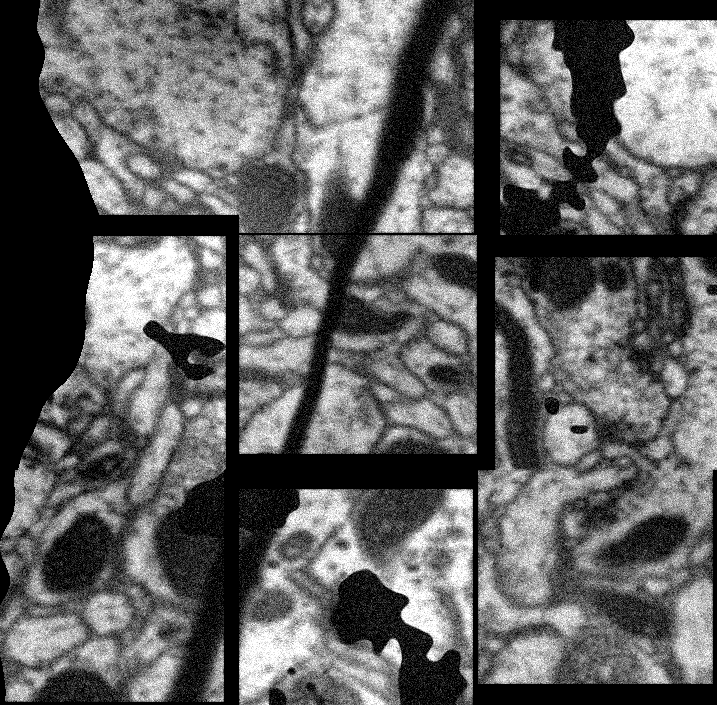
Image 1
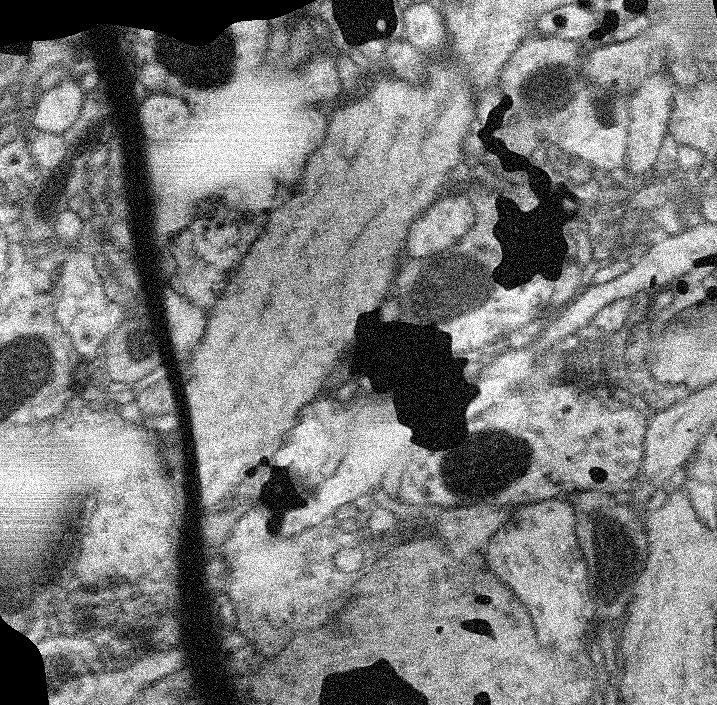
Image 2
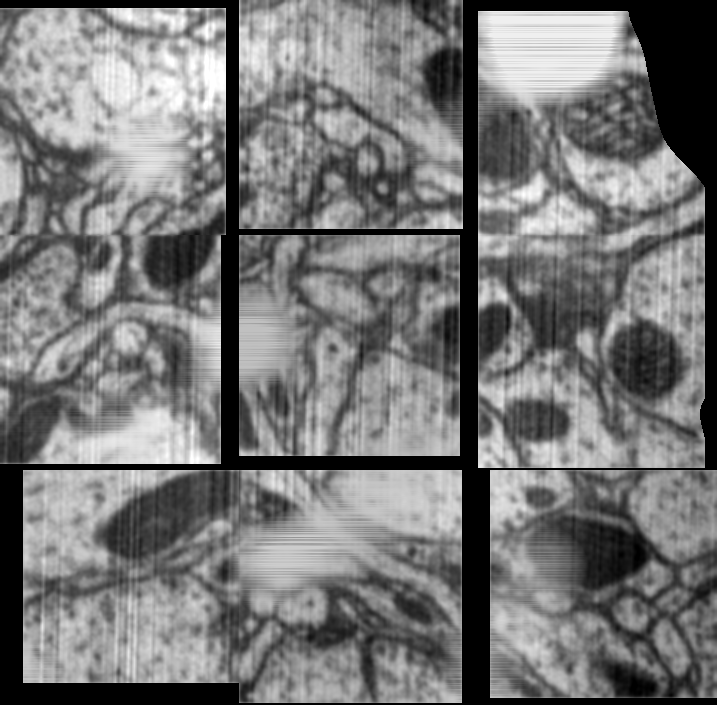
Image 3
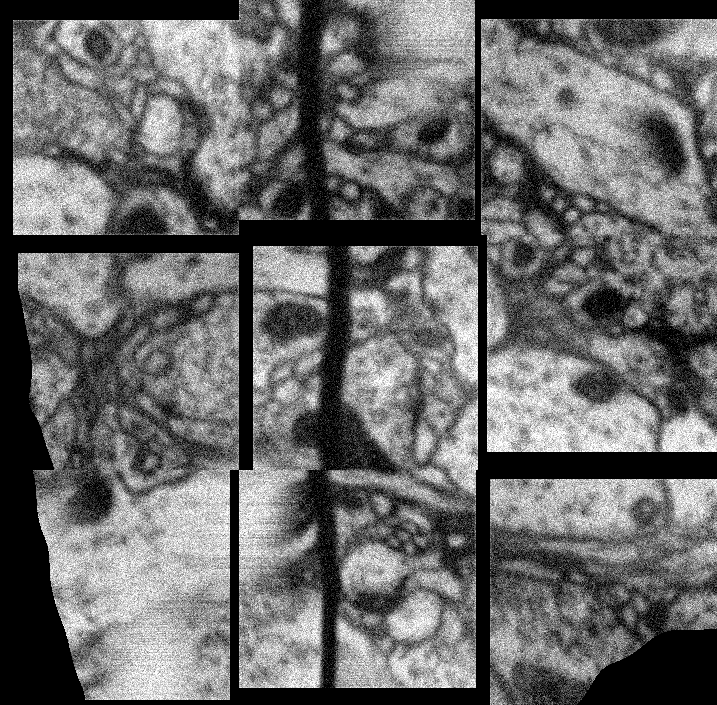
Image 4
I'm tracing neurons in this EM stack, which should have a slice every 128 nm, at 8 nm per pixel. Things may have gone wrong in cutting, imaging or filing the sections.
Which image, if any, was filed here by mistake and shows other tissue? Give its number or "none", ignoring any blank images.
2

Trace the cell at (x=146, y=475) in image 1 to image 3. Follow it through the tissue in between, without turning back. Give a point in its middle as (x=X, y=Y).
(x=556, y=603)

